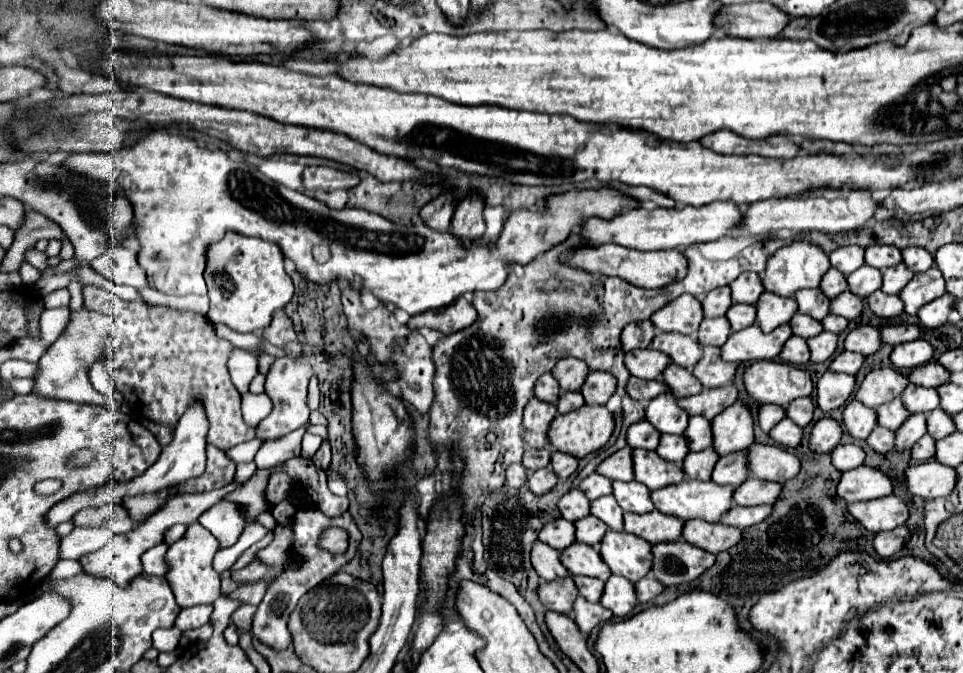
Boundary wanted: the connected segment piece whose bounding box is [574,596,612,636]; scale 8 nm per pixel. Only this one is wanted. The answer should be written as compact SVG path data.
M582 596L576 598L576 602L574 602L574 622L578 624L582 634L588 636L592 628L608 622L610 618L612 618L612 612L602 608L600 604L592 604L592 602L584 600Z

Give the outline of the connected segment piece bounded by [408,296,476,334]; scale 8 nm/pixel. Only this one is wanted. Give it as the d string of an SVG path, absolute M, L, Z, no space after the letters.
M460 296L458 300L454 300L446 308L430 310L430 312L422 312L418 316L412 316L408 320L408 326L414 330L426 326L426 328L438 330L442 334L452 334L452 332L458 332L458 330L470 326L474 320L476 320L474 306Z

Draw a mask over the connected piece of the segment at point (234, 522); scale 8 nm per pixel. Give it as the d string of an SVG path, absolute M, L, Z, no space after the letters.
M220 500L202 512L198 522L218 538L220 548L232 546L246 526L242 516L238 516L238 506L226 500Z

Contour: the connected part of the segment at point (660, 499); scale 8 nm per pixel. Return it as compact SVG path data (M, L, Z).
M682 480L678 484L654 490L650 498L662 514L670 514L680 520L702 518L718 522L720 516L734 506L732 492L732 486L720 486L712 480Z

